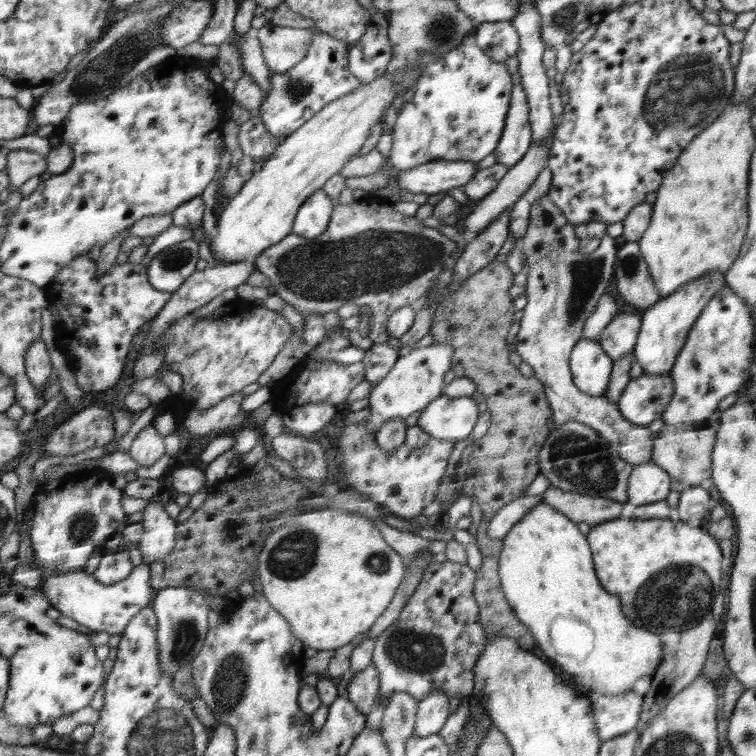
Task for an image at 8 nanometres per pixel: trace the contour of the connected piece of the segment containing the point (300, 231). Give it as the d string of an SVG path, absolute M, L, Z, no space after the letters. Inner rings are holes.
M322 189L305 200L293 222L293 232L300 236L314 238L324 233L332 216L334 205Z

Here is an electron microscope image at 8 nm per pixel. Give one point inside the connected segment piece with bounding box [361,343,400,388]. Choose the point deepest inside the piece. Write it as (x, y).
(378, 361)

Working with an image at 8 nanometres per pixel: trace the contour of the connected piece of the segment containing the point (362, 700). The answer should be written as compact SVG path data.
M370 664L364 670L352 675L347 686L347 697L358 712L368 715L375 710L380 692L380 680L378 670L374 664Z

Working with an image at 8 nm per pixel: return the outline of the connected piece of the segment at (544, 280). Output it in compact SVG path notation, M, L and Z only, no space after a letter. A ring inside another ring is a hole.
M545 193L532 203L529 213L529 224L522 238L522 252L528 265L528 281L525 285L525 293L528 304L524 308L524 317L520 321L520 331L516 337L516 351L521 361L530 365L534 370L534 376L545 383L545 396L549 397L549 404L553 406L554 421L550 433L569 422L582 422L596 430L600 437L604 438L614 452L619 455L621 462L630 463L632 466L648 463L653 458L654 442L656 435L647 427L631 424L621 416L621 410L617 404L610 402L605 396L595 397L583 393L574 383L572 368L569 365L569 357L579 342L589 316L596 311L604 290L608 286L608 280L612 278L612 264L616 256L616 244L614 238L604 234L600 239L598 248L592 254L581 252L581 238L577 236L575 225L566 220L564 213L554 204Z

